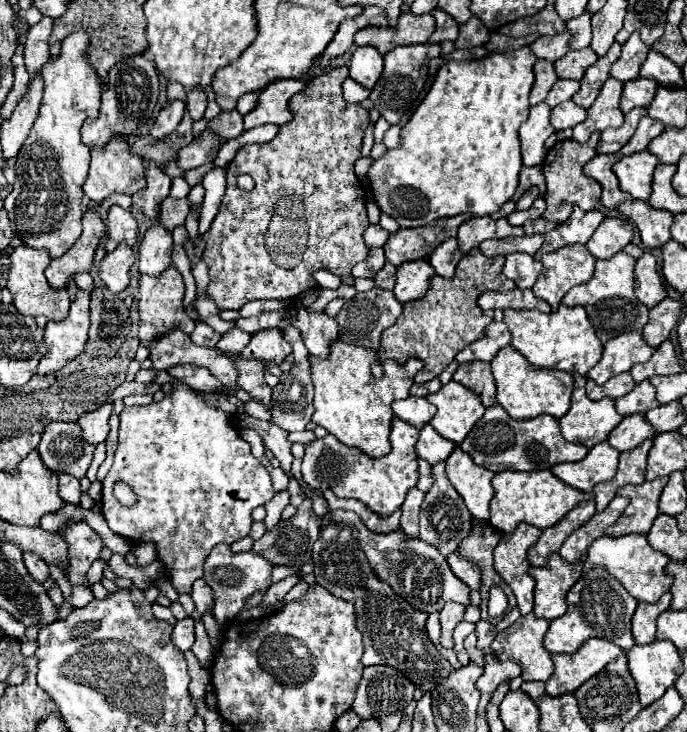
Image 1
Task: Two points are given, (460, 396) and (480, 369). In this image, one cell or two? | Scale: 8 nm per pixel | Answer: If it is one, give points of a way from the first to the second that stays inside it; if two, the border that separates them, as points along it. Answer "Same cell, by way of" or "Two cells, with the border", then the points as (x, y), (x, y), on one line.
Two cells, with the border (453, 379), (459, 382), (459, 384), (463, 384), (465, 388), (475, 392), (477, 396), (480, 396), (481, 402), (486, 409)

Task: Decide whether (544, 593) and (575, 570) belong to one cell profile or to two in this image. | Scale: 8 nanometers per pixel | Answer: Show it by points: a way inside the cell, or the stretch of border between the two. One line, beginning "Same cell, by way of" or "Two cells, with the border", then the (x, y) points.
Same cell, by way of (553, 573)

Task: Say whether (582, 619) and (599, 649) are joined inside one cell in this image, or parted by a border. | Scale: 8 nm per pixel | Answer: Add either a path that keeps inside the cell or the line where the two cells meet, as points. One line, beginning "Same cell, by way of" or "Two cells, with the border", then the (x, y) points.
Two cells, with the border (552, 655), (558, 653), (574, 654), (579, 651), (585, 640), (594, 637), (610, 640), (613, 644), (624, 649), (624, 651)

